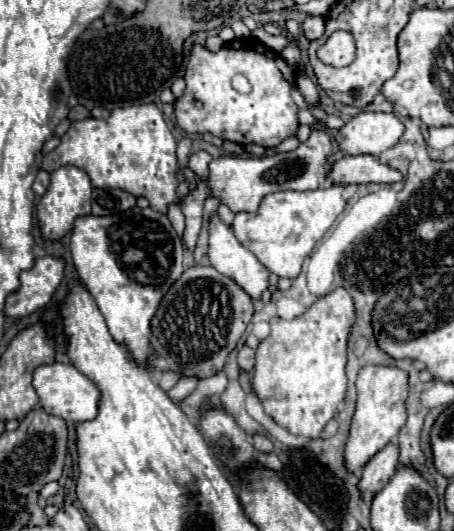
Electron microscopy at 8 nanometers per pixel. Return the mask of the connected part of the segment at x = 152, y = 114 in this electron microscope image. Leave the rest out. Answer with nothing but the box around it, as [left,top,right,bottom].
[42,104,178,214]

